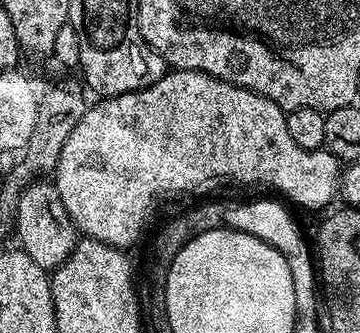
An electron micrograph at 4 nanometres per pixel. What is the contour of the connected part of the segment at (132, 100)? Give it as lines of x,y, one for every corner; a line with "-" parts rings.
172,69
170,72
165,72
161,76
161,80
157,80
145,88
124,94
103,96
95,101
99,102
92,101
81,116
81,120
77,120
77,128
73,128
73,132
69,132
69,140
65,140
65,148
61,148
59,162
53,171
53,185
57,188
57,192
61,196
61,204
65,204
65,212
69,212
76,231
80,235
98,242
104,242
126,251
127,246
133,245
138,240
139,233
143,230
143,221
147,218
147,209
150,208
154,198
159,198
162,194
179,194
182,190
195,190
198,186
205,185
210,178
232,178
235,182
256,182
259,186
272,186
276,190
272,190
276,195
282,196
288,203
294,204
296,207
298,207
297,205
304,206
307,210
319,210
322,206
329,205
339,194
341,163
338,158
332,156
325,148
322,150
300,148
293,140
293,136
289,136
286,113
277,104
273,104
273,100
252,90
223,82
220,78
214,78
205,72

